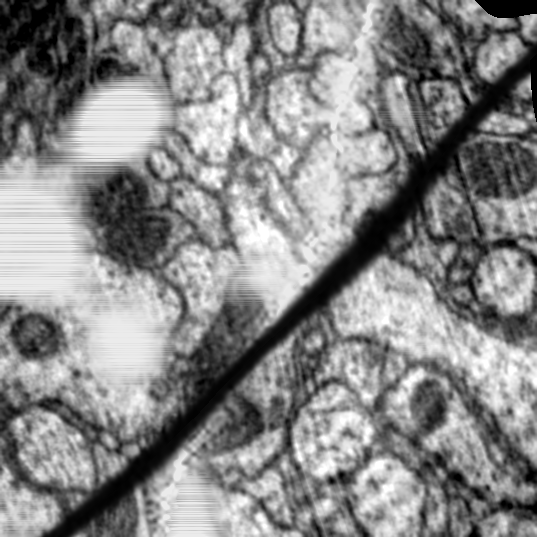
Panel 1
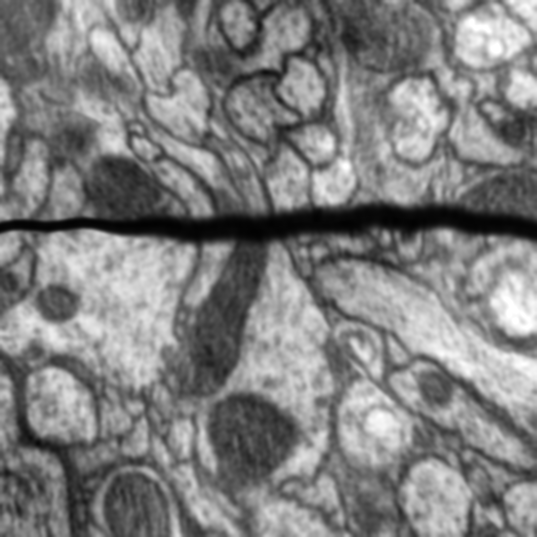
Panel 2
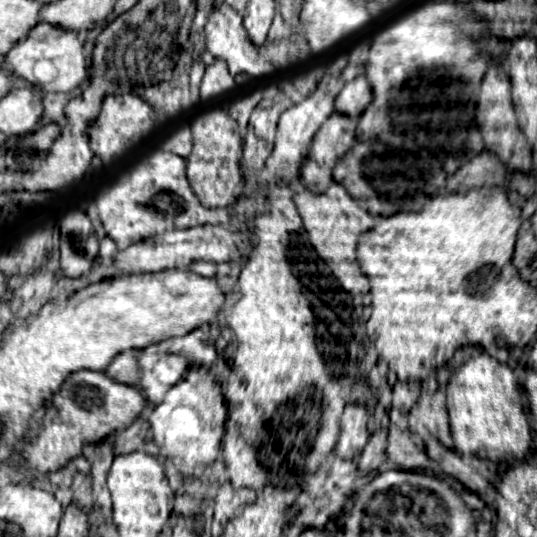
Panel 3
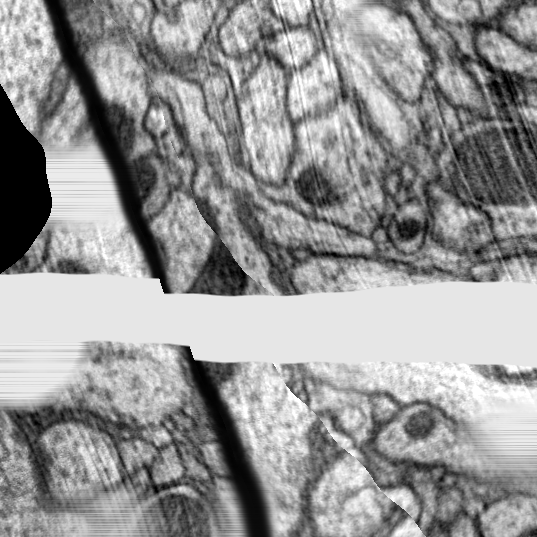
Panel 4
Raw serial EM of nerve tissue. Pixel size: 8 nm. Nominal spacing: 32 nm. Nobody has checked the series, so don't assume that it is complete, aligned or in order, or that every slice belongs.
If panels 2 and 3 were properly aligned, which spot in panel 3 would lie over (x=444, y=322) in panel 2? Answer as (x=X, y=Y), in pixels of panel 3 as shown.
(x=41, y=331)

